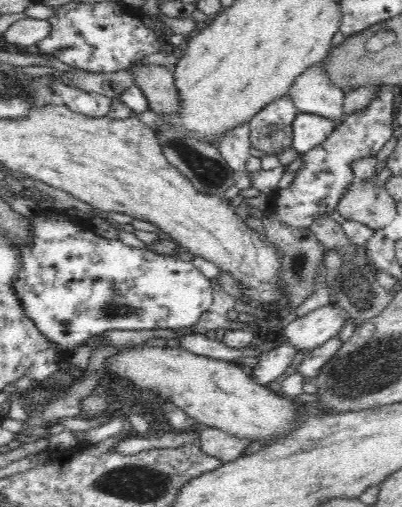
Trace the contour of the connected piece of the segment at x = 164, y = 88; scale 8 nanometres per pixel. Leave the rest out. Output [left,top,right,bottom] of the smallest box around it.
[132,62,179,115]

